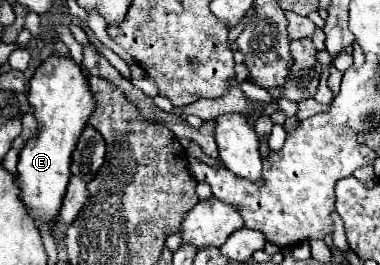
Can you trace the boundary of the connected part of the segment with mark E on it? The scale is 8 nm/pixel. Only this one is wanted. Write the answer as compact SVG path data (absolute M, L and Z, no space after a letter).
M60 55L48 57L36 69L28 87L28 101L30 105L34 105L38 133L20 151L20 159L18 159L20 199L24 199L24 205L34 219L42 217L44 221L54 223L70 179L72 151L78 143L78 137L84 131L88 115L96 107L96 101L90 93L88 79L84 77L80 65L72 57L60 57Z

